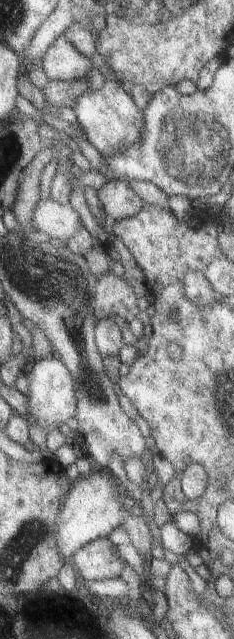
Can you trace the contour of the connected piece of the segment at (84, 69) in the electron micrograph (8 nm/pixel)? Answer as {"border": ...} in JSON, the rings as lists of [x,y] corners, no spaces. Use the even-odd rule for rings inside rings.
{"border":[[[61,35],[49,47],[44,58],[44,67],[51,80],[76,81],[89,77],[93,60],[82,53],[65,35]]]}

